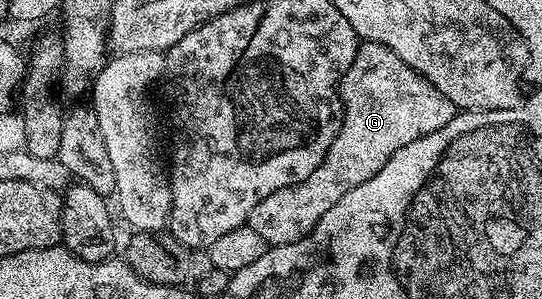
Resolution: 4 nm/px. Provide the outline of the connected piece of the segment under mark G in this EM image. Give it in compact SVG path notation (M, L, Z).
M373 41L357 44L354 63L350 63L350 71L340 80L340 101L344 104L344 118L318 171L306 175L302 183L266 195L266 199L250 211L247 224L266 239L269 247L298 243L298 239L310 235L318 219L322 219L346 191L354 191L354 187L366 183L366 179L374 179L374 175L386 167L394 151L406 147L406 143L414 143L414 139L422 139L422 135L430 135L430 131L438 131L438 127L446 127L458 112L456 105L450 103L434 83L414 71L414 67L402 63L390 47Z

